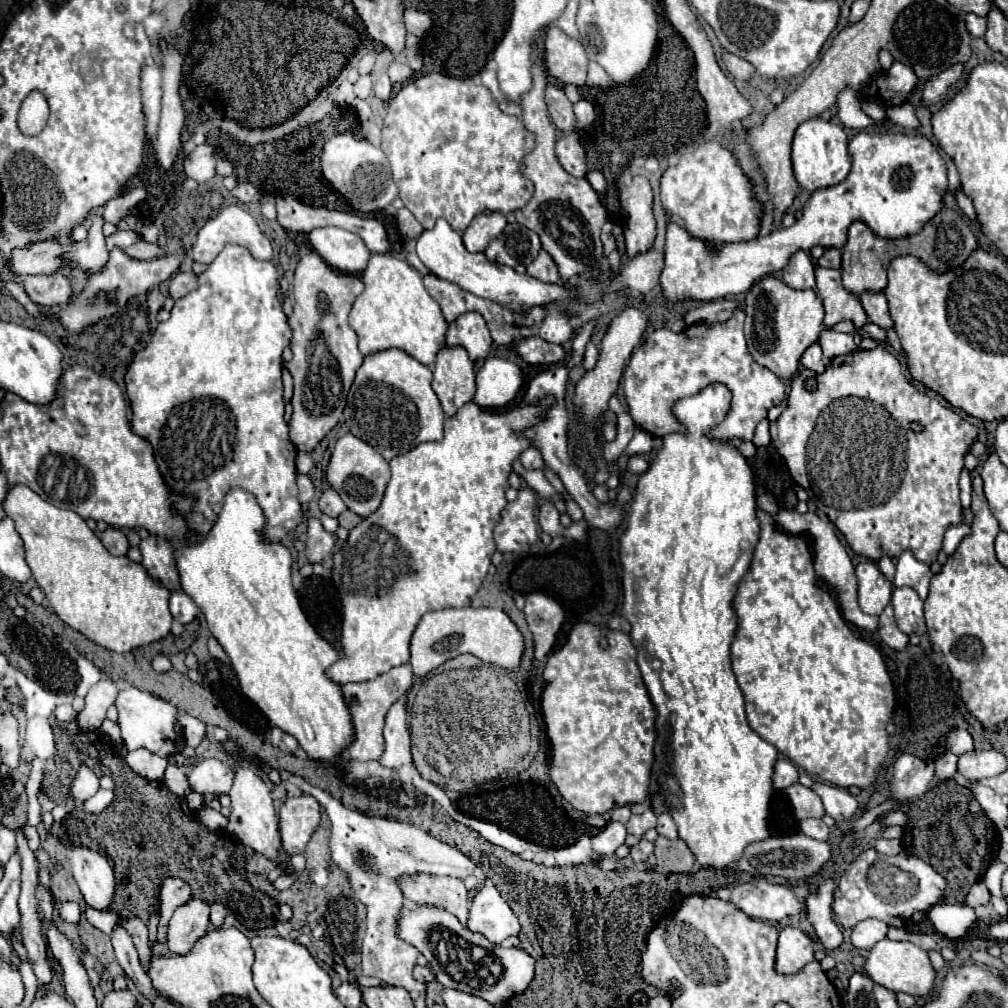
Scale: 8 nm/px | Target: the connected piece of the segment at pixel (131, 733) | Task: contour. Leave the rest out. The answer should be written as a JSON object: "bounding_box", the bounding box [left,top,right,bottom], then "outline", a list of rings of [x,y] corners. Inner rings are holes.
{"bounding_box":[115,686,181,758],"outline":[[[125,686],[125,688],[119,690],[115,706],[119,710],[121,736],[123,736],[125,746],[129,750],[147,748],[153,754],[159,754],[159,756],[167,758],[169,754],[173,754],[175,750],[181,748],[181,738],[179,738],[179,732],[175,728],[175,720],[181,714],[181,710],[175,708],[173,704],[169,704],[167,700],[151,696],[149,692],[139,690],[135,686]]]}

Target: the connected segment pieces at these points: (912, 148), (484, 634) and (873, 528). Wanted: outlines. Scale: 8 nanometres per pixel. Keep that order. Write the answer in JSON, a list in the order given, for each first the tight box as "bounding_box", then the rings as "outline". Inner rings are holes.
[{"bounding_box":[661,132,949,300],"outline":[[[859,132],[849,142],[849,156],[851,156],[851,172],[849,176],[831,188],[817,190],[809,196],[803,206],[803,216],[789,228],[781,228],[771,232],[763,238],[753,238],[747,242],[727,242],[727,244],[711,244],[707,240],[691,236],[685,228],[669,224],[667,226],[667,242],[665,242],[665,268],[661,274],[661,286],[665,290],[667,300],[719,300],[727,296],[745,294],[757,278],[769,276],[773,272],[783,270],[789,262],[791,254],[797,250],[811,250],[813,246],[823,248],[841,248],[847,240],[847,228],[851,222],[861,220],[877,236],[885,238],[901,238],[913,236],[921,232],[921,228],[943,208],[943,196],[949,192],[947,180],[947,164],[933,142],[923,134],[903,134],[903,132],[883,132],[883,134],[867,134]]]},{"bounding_box":[411,608,525,676],"outline":[[[445,608],[427,612],[411,638],[411,668],[415,676],[425,676],[439,668],[443,662],[459,656],[473,654],[483,662],[501,666],[505,670],[515,670],[525,652],[525,640],[515,622],[497,608]]]},{"bounding_box":[771,346,977,564],"outline":[[[885,346],[837,356],[823,374],[801,368],[791,382],[787,408],[771,422],[771,440],[793,480],[807,490],[817,510],[825,512],[837,526],[851,550],[873,562],[879,562],[883,556],[897,558],[905,548],[913,550],[913,556],[925,564],[937,560],[945,530],[961,524],[959,474],[977,432],[975,424],[967,422],[939,398],[919,392],[905,378],[901,362]],[[917,424],[921,426],[919,432],[913,428]]]}]

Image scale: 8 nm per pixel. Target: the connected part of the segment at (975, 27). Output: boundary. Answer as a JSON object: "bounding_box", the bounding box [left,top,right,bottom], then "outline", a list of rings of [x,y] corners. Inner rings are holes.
{"bounding_box":[965,14,987,38],"outline":[[[967,14],[965,16],[965,24],[967,24],[967,30],[977,36],[977,38],[983,38],[985,36],[985,30],[987,30],[987,18],[981,18],[981,16],[975,16],[975,14]]]}

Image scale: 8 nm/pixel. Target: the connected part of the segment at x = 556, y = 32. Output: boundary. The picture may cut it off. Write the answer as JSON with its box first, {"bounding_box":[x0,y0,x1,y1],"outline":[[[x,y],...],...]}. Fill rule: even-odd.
{"bounding_box":[543,26,587,86],"outline":[[[557,26],[545,30],[543,42],[543,66],[549,76],[563,84],[583,86],[587,76],[587,54],[579,40],[569,38]]]}

